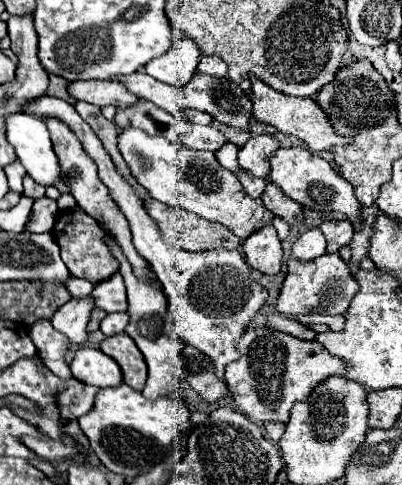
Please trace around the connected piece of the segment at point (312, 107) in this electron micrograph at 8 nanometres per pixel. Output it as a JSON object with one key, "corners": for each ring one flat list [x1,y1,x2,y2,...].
{"corners":[[252,77,252,103,254,103,254,117,262,123,268,123,272,127,276,127,280,133,286,135,294,135,296,139,304,141,308,145,310,151,320,153,320,151,330,151,336,145,346,145,350,143,348,137,342,137,334,131,328,115,318,107,318,103,314,99,302,99,302,97,290,97,284,93,274,91,272,87,268,87,266,83,262,83,260,79]]}

